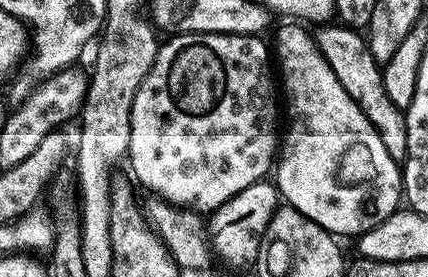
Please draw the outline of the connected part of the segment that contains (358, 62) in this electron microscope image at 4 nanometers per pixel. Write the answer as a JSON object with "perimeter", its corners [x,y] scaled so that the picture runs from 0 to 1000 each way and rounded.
{"perimeter":[[[752,87],[741,97],[738,148],[748,188],[766,217],[776,260],[785,260],[785,289],[794,289],[804,332],[822,361],[836,368],[836,383],[860,419],[860,433],[890,480],[900,531],[925,578],[939,578],[949,556],[949,469],[953,444],[949,415],[907,347],[893,285],[893,238],[871,209],[857,141],[839,112],[820,108],[815,94],[797,87]]]}

